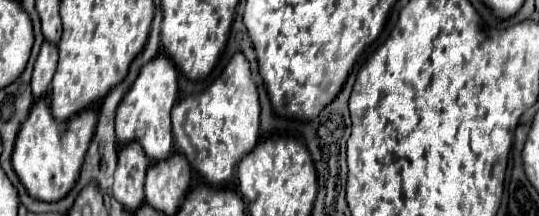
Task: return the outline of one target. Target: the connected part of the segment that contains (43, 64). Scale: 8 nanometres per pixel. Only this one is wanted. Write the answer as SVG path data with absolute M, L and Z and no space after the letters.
M43 41L39 57L33 67L33 77L31 77L31 89L35 99L47 95L55 69L57 69L57 47L49 41Z

